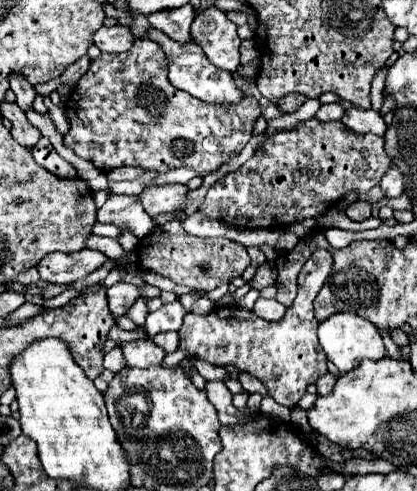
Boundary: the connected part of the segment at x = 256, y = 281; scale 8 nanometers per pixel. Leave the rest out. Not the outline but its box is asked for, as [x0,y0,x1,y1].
[249,263,277,291]

